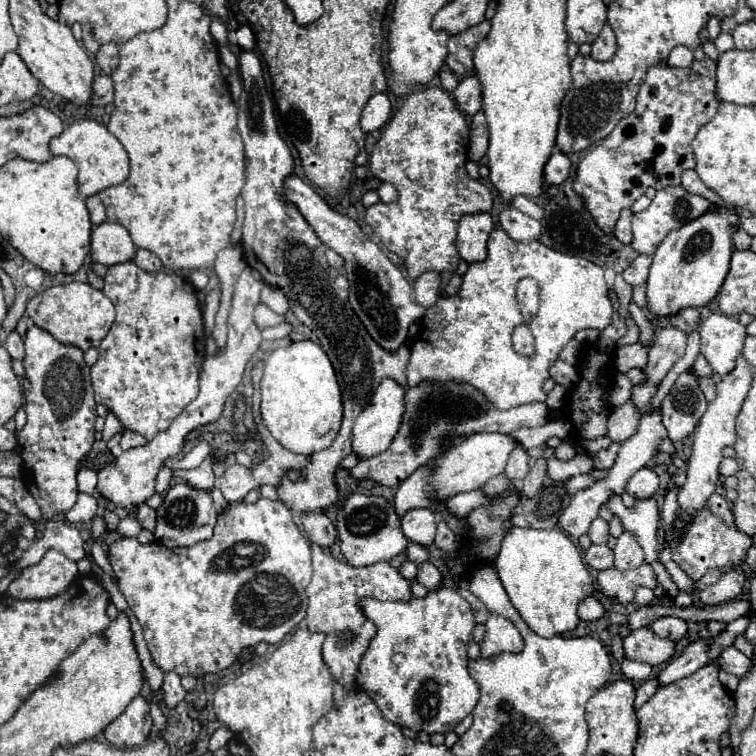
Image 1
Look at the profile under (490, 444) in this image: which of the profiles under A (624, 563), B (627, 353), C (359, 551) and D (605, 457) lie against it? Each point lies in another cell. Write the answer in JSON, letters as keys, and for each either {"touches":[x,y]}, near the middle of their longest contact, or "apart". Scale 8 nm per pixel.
{"A":"apart","B":"apart","C":{"touches":[395,510]},"D":"apart"}

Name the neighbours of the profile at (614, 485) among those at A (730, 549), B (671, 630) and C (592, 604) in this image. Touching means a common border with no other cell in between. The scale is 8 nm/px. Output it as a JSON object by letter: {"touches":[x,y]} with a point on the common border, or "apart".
{"A":"apart","B":"apart","C":"apart"}

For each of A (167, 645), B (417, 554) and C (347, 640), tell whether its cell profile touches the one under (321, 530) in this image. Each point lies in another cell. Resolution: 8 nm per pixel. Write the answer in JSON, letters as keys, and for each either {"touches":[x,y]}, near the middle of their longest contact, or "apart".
{"A":{"touches":[304,533]},"B":"apart","C":{"touches":[319,546]}}

